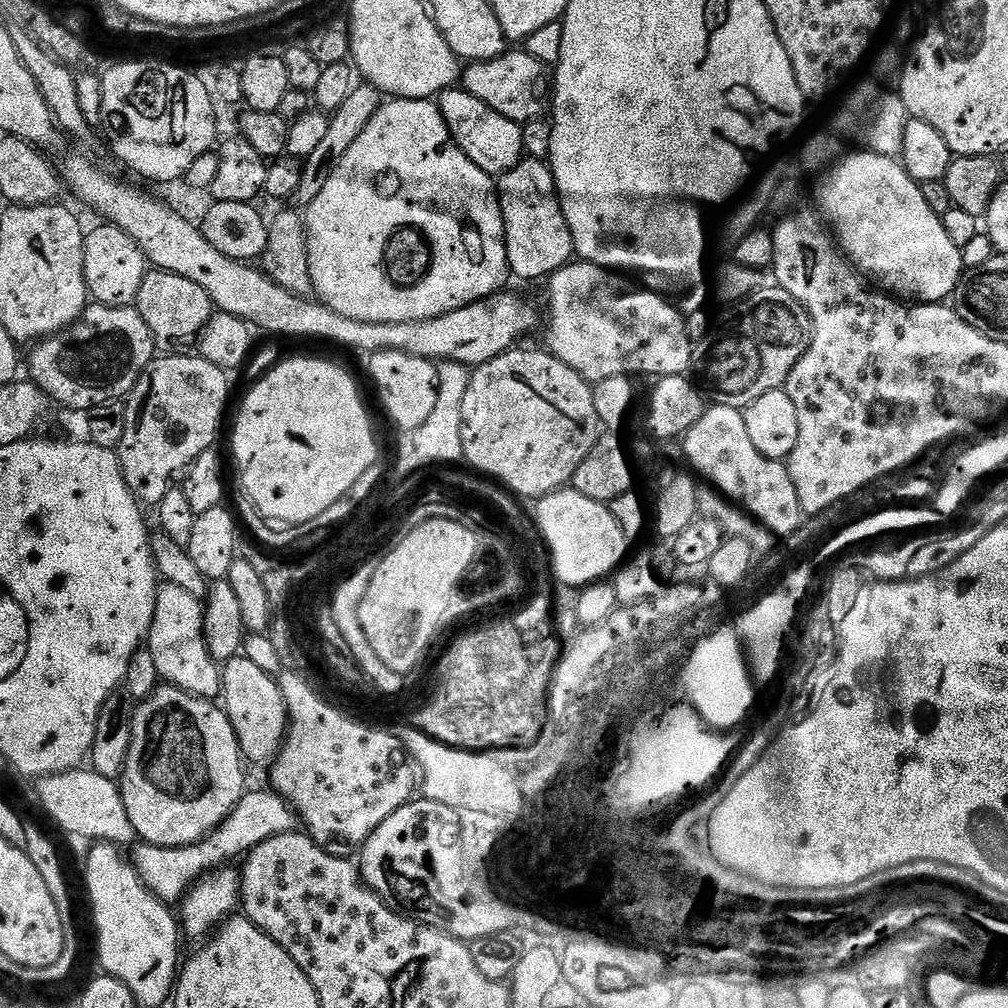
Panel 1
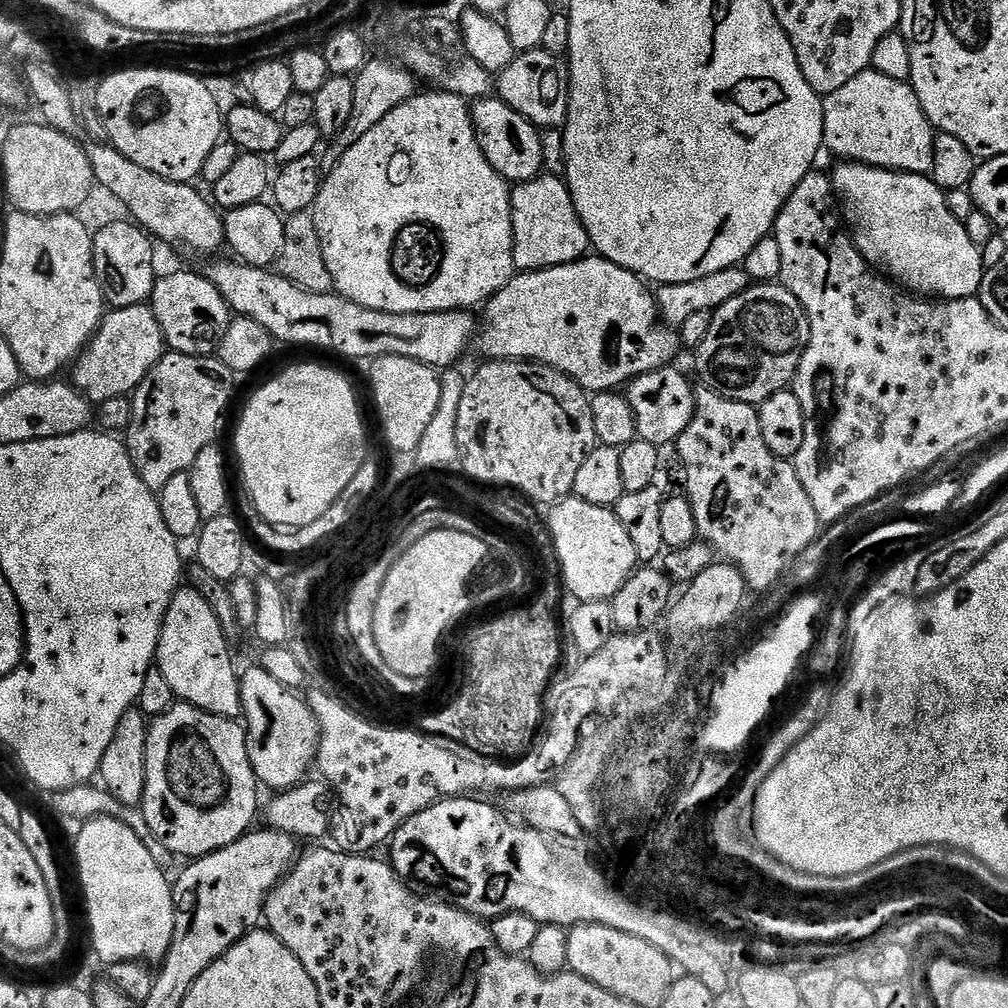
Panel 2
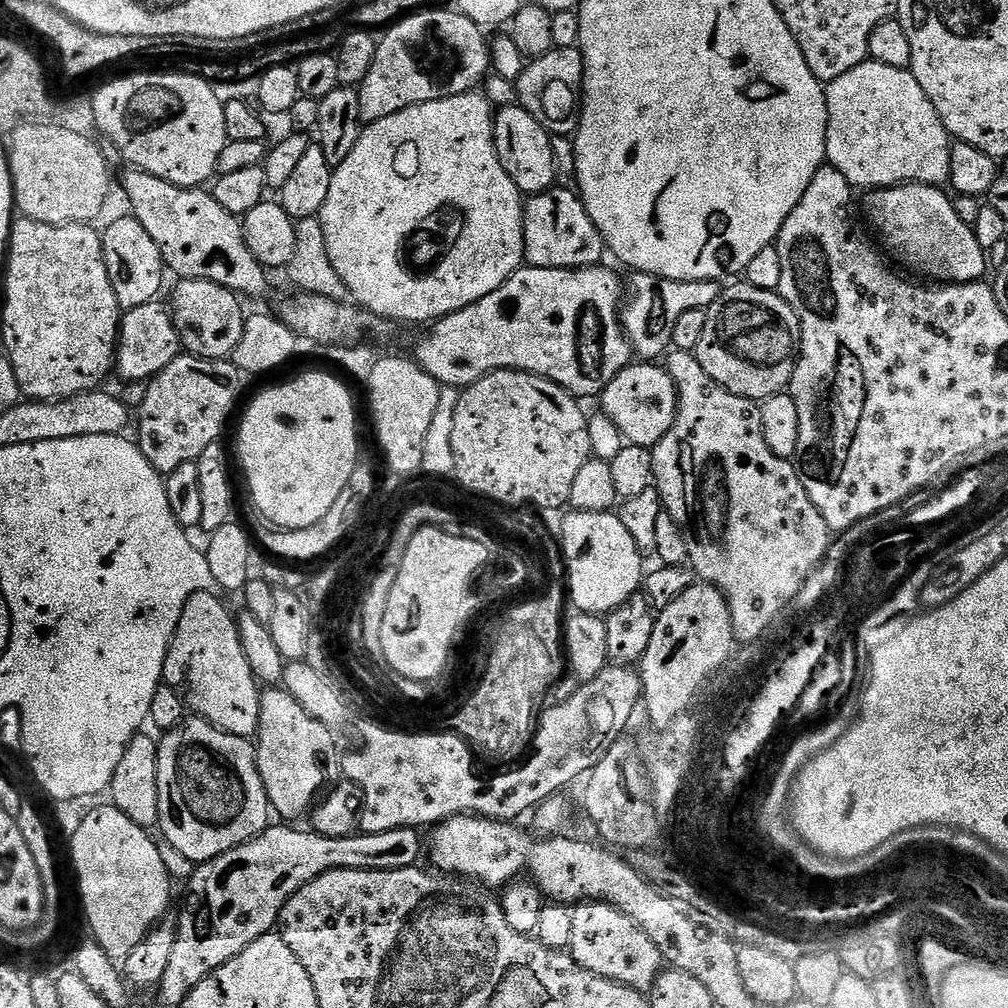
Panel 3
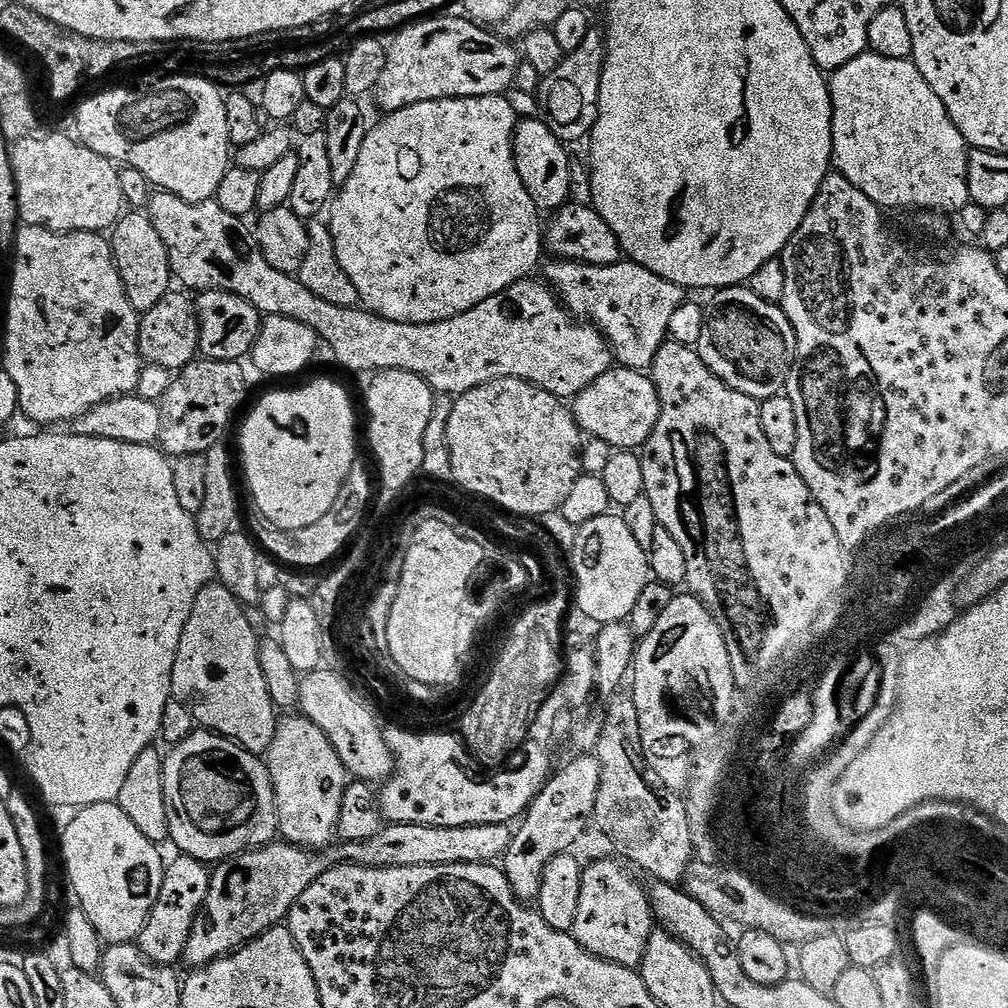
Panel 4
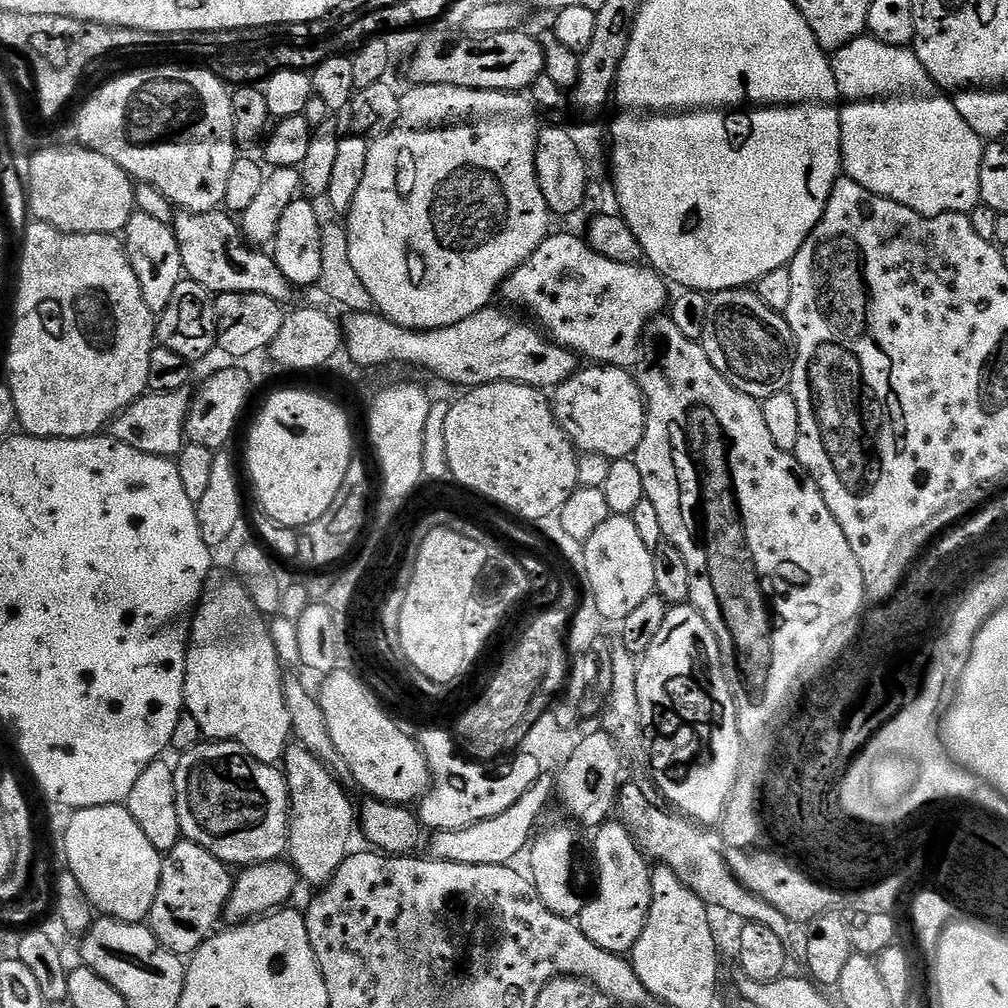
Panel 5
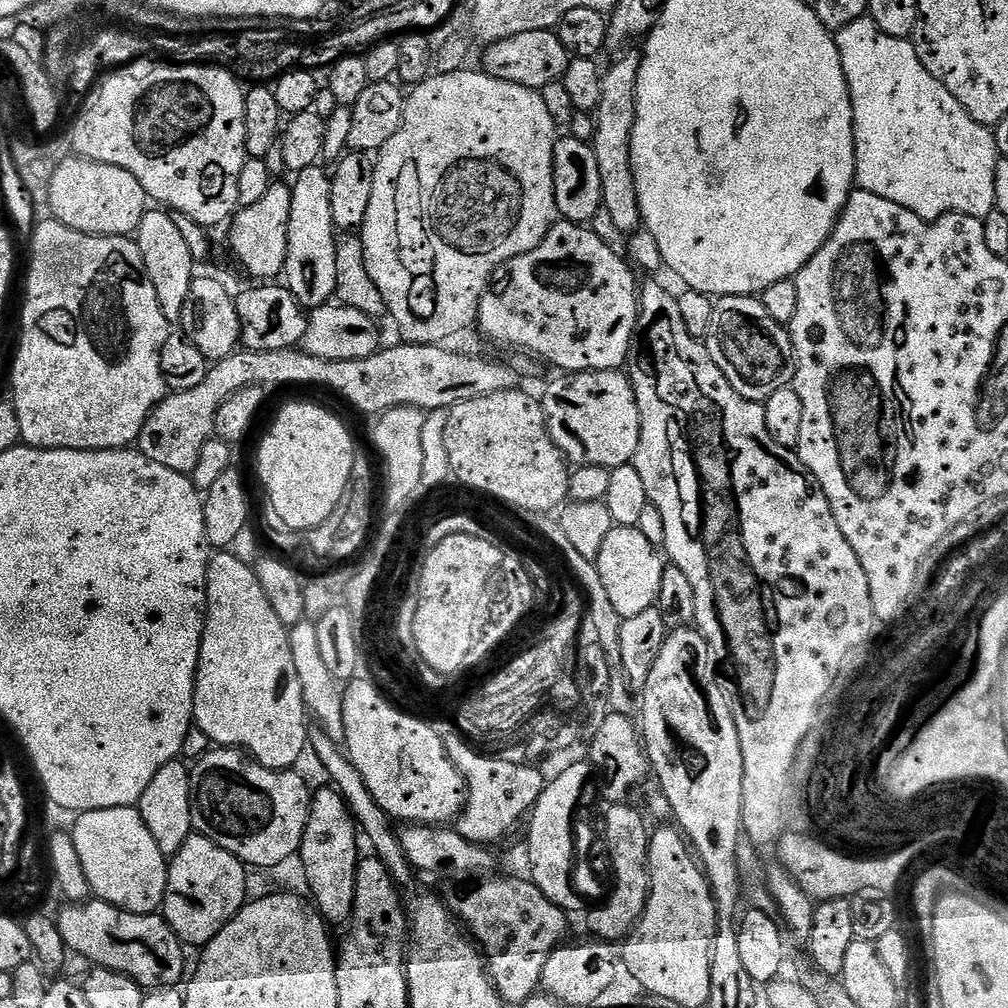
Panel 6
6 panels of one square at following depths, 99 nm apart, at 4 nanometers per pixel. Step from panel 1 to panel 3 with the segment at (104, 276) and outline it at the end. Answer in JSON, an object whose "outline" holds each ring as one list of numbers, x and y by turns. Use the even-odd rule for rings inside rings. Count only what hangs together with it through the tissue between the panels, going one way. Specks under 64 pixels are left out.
{"outline":[[120,216,108,229,103,229,104,257,106,270,110,274,110,286,114,286,114,294,118,298,121,309,127,310,146,306,146,302,157,299,161,294,160,287,164,284,166,269,162,250,154,243,154,238,138,222,135,216]]}

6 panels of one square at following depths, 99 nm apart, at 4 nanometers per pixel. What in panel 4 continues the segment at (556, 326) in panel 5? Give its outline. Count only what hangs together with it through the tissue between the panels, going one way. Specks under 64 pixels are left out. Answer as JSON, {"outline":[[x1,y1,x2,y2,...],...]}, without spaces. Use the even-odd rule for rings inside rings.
{"outline":[[559,258,553,259,551,262,553,264,548,268,549,278,547,277,547,279,556,295,560,297,564,307,573,316,595,324,608,337,608,343,615,349,615,359,623,367,651,369,658,350,669,339,668,327,674,310,678,310,678,306,682,306,686,302,685,289,646,270,641,264,621,262,610,266,598,266,597,264,581,264,578,260,561,260]]}

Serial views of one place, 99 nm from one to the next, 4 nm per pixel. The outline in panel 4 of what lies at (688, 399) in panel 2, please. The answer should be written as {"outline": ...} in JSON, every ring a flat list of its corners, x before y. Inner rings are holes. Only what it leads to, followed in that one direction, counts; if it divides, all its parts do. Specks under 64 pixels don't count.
{"outline":[[614,366,606,374,602,374,602,378,594,378,594,382,590,382,590,386,586,386,586,390,582,390,574,398,574,411,581,433,602,438,613,450,636,450,644,445,652,436,654,426,658,426,660,409,660,391,651,375,645,374,639,368]]}

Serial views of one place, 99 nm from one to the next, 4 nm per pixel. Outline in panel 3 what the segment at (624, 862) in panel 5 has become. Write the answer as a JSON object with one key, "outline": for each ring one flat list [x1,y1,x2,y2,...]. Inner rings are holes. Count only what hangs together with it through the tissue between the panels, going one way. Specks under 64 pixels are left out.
{"outline":[[585,899,577,903,575,908,572,925,568,928,566,948,578,966,602,978,610,978,616,984,625,984,647,993,666,964,658,946,654,946,654,938,650,938,650,934,646,934,646,930,638,926,634,918,603,900]]}

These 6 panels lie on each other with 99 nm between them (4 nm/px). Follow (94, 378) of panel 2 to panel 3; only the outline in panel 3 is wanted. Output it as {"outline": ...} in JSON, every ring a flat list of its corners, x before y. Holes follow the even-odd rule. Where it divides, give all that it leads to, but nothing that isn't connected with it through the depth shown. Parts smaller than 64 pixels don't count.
{"outline":[[154,299,146,302,146,306,130,308,123,313,120,322,120,338,116,341,116,363,114,365,115,375,120,375,119,379,121,381,143,380,147,382,162,370,166,370,166,366,170,366,170,362,174,362,174,358,181,355,182,345,180,335,172,321,169,305,167,303,160,303,159,299]]}

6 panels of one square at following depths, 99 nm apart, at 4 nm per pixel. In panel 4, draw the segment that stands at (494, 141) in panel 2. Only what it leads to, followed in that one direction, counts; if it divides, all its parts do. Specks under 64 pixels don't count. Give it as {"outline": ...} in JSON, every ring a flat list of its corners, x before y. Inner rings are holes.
{"outline":[[521,119,514,133,516,165,522,182,541,210,555,210,569,203,572,184,569,145,559,140,554,130,543,119]]}

